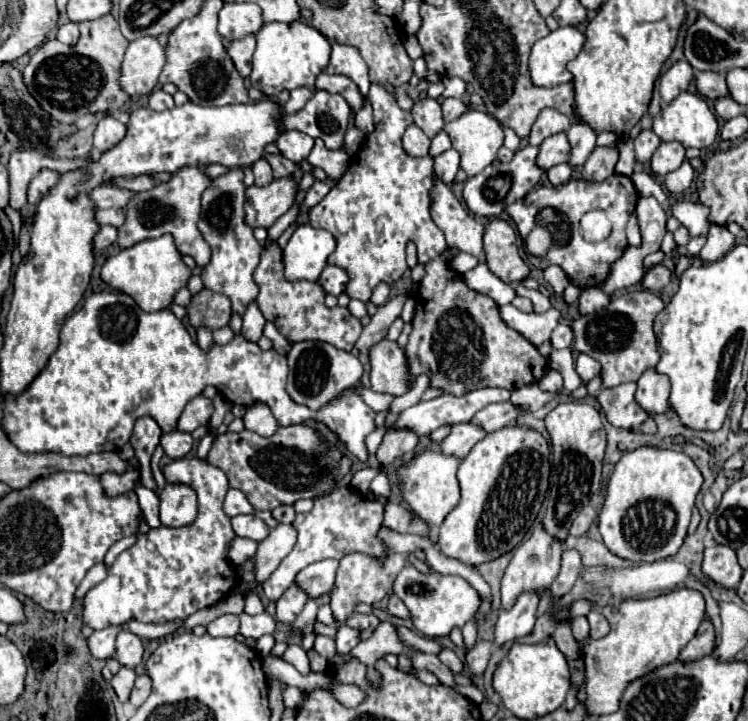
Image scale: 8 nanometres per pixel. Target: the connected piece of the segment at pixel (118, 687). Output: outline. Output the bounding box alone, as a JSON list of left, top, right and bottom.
[111,666,137,702]

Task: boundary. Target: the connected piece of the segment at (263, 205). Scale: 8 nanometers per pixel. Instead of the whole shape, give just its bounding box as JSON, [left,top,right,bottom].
[245,176,299,228]

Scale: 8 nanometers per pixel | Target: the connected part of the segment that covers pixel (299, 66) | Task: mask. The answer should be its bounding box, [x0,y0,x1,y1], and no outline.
[251,20,331,98]

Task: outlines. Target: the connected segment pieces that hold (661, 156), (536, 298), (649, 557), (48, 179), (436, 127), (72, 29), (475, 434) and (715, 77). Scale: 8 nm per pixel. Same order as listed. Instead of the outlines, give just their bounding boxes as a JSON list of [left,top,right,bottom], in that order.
[[651,142,685,176],[515,284,551,314],[599,446,703,562],[27,170,61,204],[413,96,443,138],[57,22,79,44],[441,422,487,458],[695,72,729,100]]

